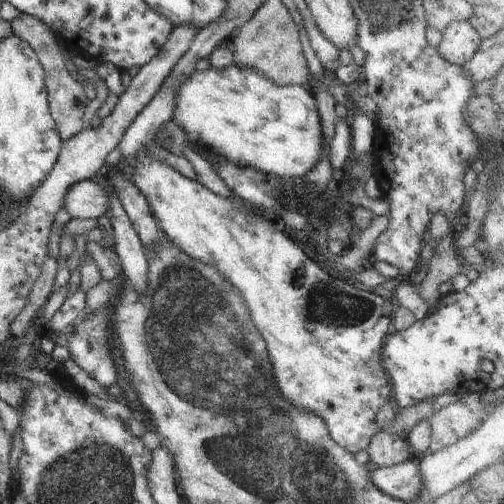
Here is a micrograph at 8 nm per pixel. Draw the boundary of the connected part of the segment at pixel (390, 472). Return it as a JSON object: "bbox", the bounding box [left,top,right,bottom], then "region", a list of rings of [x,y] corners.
{"bbox":[371,458,423,503],"region":[[[417,458],[392,465],[371,466],[372,482],[384,494],[412,503],[422,494],[423,480]]]}

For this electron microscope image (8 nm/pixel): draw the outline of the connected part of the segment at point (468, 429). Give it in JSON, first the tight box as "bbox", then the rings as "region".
{"bbox":[428,396,488,453],"region":[[[468,396],[466,400],[450,404],[428,419],[432,427],[431,443],[428,452],[435,453],[465,439],[476,430],[488,412],[482,400]]]}

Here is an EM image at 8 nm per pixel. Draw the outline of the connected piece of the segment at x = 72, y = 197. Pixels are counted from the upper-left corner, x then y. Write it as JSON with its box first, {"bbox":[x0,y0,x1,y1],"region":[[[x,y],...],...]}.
{"bbox":[63,179,107,218],"region":[[[86,179],[66,191],[63,208],[71,218],[107,216],[107,194],[92,179]]]}

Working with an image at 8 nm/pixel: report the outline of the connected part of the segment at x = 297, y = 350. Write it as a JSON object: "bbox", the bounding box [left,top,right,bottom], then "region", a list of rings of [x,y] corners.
{"bbox":[129,153,393,455],"region":[[[140,153],[138,156],[139,164],[134,167],[133,173],[129,179],[138,187],[138,190],[147,198],[151,206],[151,212],[158,220],[163,234],[170,239],[180,250],[183,250],[187,255],[190,255],[196,260],[208,263],[215,266],[222,276],[225,276],[240,292],[242,298],[245,300],[246,306],[250,311],[254,324],[260,331],[262,338],[267,346],[267,351],[273,366],[273,373],[276,384],[279,386],[279,391],[287,401],[290,401],[294,406],[302,410],[309,410],[311,413],[318,414],[326,422],[330,436],[346,450],[349,450],[353,455],[360,450],[367,450],[371,438],[381,429],[375,420],[376,413],[386,403],[392,400],[392,388],[386,370],[384,370],[381,362],[381,351],[384,348],[384,343],[387,336],[393,331],[393,311],[390,300],[384,299],[375,293],[364,291],[355,288],[348,282],[342,281],[332,277],[326,273],[324,269],[320,268],[318,264],[310,259],[300,246],[291,240],[285,229],[269,219],[266,215],[258,211],[248,210],[247,207],[241,205],[242,201],[239,199],[227,199],[222,197],[204,185],[198,183],[193,179],[189,179],[182,175],[170,165],[163,163],[161,160],[154,160],[154,158]]]}

